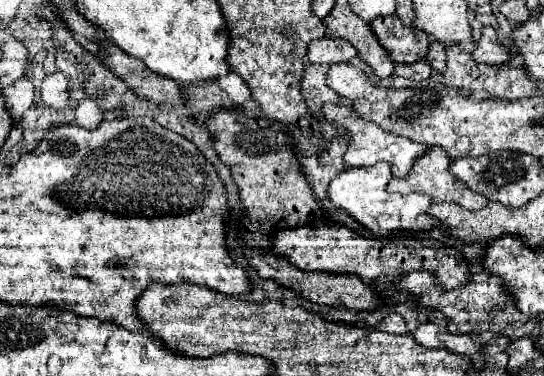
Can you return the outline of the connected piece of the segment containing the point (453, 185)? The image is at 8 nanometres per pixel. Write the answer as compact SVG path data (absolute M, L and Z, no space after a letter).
M429 148L421 158L415 160L411 172L405 178L391 178L389 180L389 192L399 192L399 194L409 194L409 192L421 192L429 196L435 204L437 202L455 202L467 210L481 210L487 206L485 196L469 190L461 180L455 180L449 172L449 162L451 158L441 150L441 148Z

